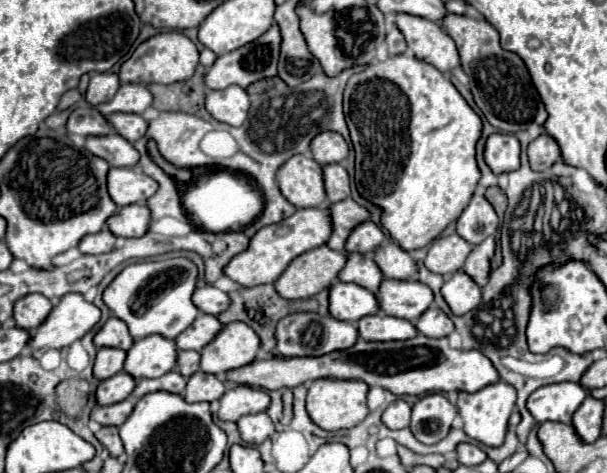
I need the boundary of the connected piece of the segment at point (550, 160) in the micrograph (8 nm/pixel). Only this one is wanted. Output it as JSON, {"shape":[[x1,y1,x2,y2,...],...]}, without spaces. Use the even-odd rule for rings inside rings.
{"shape":[[541,134,537,140,533,140,527,148,529,154,529,162,533,170,549,170,557,160,561,160,561,150,559,144,549,136,549,134]]}

